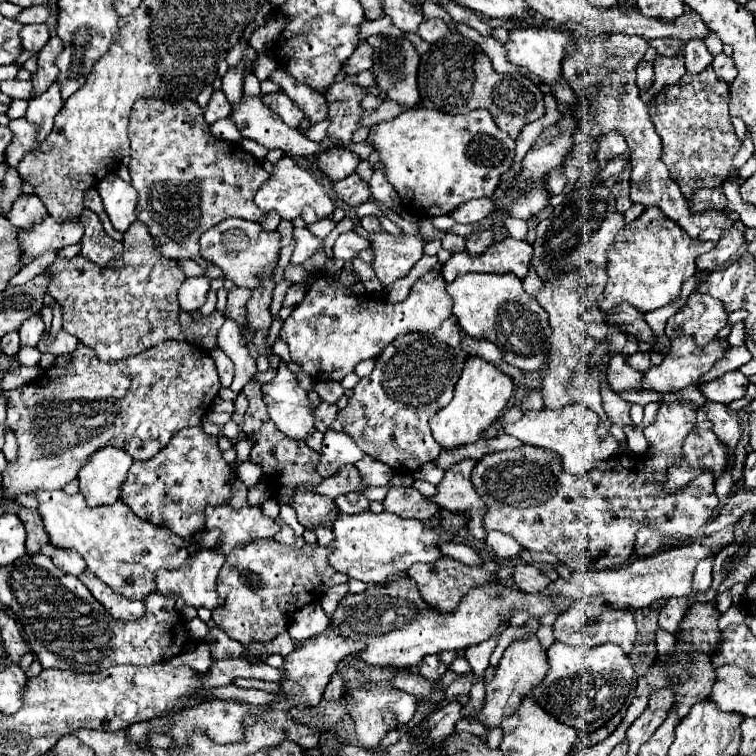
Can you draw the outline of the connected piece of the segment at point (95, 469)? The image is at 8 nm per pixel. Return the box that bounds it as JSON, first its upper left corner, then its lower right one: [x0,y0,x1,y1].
[77,447,133,507]

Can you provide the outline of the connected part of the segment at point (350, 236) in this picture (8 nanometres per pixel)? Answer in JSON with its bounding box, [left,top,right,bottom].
[333,231,369,263]

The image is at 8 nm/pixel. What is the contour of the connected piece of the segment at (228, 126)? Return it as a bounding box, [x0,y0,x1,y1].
[211,121,243,143]

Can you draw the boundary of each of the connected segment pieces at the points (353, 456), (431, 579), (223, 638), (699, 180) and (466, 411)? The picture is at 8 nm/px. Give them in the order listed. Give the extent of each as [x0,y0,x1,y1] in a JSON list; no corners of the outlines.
[[317,429,365,477],[407,557,495,613],[207,627,245,661],[651,67,741,199],[431,357,513,451]]

